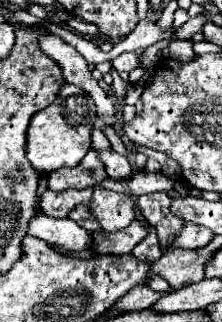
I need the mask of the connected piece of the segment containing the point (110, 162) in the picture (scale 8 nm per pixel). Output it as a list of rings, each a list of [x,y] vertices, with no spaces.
[[[101,150],[101,160],[105,164],[105,170],[111,178],[129,178],[131,176],[131,164],[127,156],[121,156],[113,150]]]

